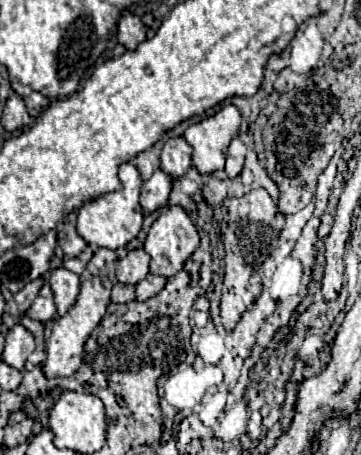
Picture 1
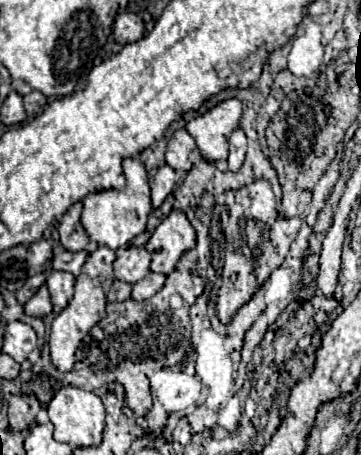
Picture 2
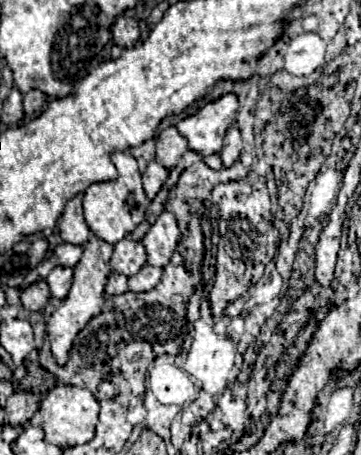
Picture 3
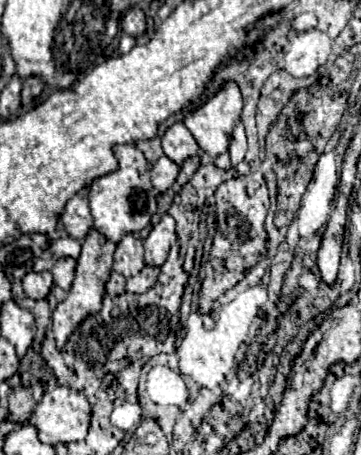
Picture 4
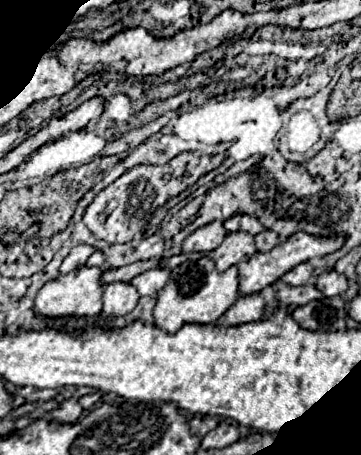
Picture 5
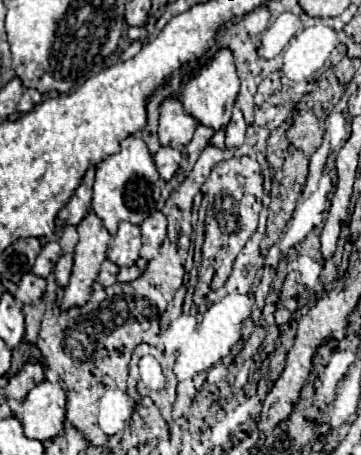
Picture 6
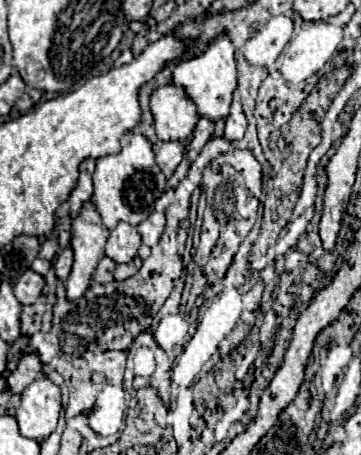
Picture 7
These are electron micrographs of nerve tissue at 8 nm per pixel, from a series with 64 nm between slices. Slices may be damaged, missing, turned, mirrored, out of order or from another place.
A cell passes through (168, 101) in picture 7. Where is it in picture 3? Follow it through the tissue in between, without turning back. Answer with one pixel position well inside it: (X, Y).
(171, 146)

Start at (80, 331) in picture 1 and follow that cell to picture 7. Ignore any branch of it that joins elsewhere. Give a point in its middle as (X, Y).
(88, 234)

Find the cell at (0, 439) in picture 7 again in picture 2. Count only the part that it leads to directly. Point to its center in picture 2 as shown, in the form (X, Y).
(44, 452)

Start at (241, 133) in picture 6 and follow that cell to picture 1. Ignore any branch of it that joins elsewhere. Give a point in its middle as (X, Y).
(236, 156)

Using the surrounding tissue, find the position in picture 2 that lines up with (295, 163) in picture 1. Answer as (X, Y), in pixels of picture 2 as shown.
(297, 165)

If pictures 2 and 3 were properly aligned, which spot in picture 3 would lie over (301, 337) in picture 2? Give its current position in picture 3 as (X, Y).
(302, 333)

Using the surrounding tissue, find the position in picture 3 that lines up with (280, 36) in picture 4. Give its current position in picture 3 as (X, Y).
(279, 36)

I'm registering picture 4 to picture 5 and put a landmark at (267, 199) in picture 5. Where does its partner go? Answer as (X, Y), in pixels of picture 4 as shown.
(138, 311)

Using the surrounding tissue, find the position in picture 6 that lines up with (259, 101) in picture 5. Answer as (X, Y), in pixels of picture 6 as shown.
(210, 373)

